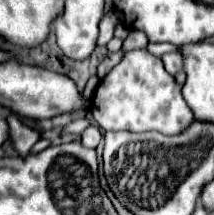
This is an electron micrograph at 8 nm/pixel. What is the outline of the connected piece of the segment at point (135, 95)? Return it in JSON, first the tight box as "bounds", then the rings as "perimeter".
{"bounds":[90,49,194,135],"perimeter":[[[146,49],[126,53],[122,61],[100,79],[92,101],[94,107],[90,113],[104,131],[160,131],[178,135],[194,123],[194,115],[182,97],[182,85],[176,83],[162,67],[162,61]]]}

